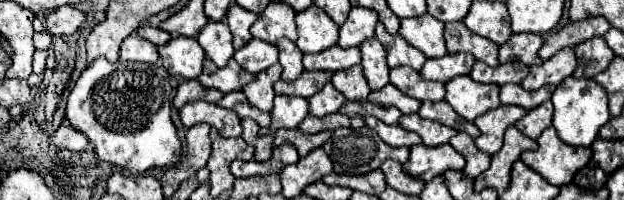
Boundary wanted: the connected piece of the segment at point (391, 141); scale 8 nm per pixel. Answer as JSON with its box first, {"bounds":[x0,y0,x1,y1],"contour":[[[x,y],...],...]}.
{"bounds":[364,116,422,148],"contour":[[[366,116],[364,120],[366,120],[366,126],[372,128],[372,130],[376,130],[376,134],[378,134],[388,146],[400,148],[400,146],[414,146],[414,144],[420,144],[420,142],[422,142],[418,134],[404,130],[404,128],[400,128],[398,124],[396,124],[396,126],[388,126],[388,124],[380,122],[380,120],[374,118],[374,116]]]}

